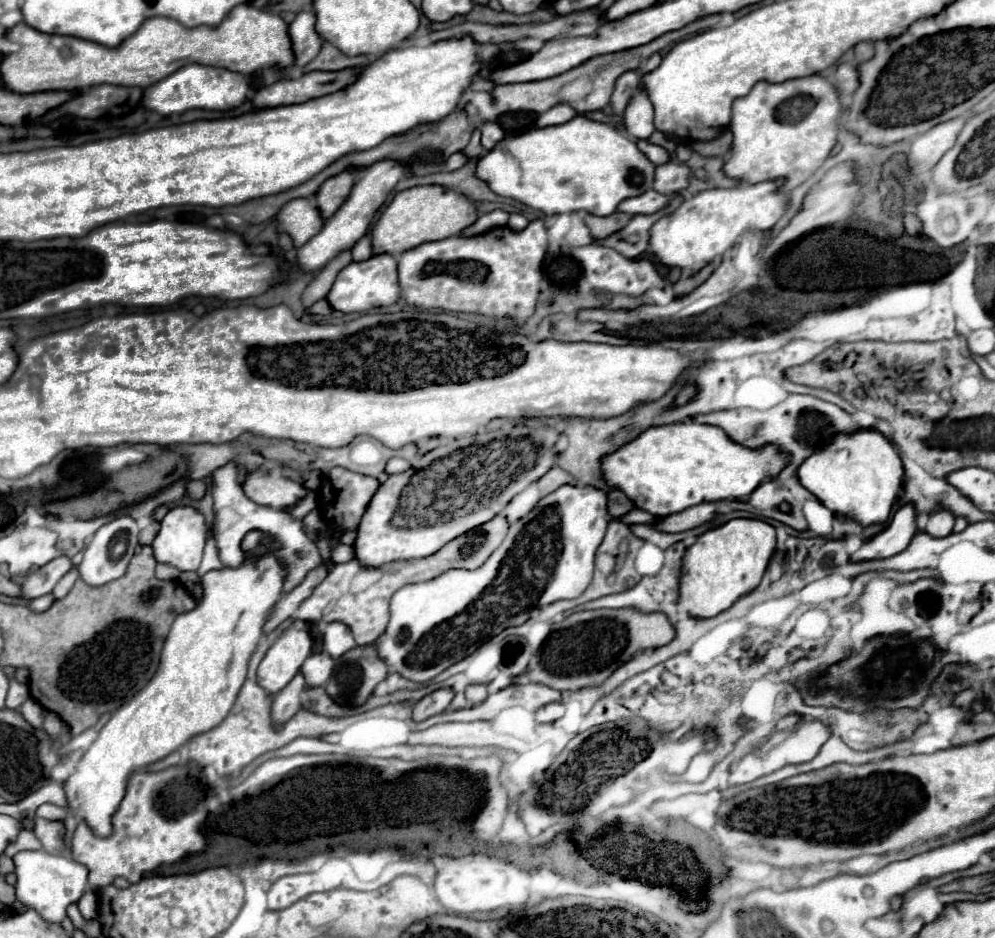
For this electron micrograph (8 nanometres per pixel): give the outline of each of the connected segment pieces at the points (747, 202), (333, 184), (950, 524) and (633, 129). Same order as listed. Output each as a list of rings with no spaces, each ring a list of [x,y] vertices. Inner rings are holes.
[[[776,182],[760,184],[738,184],[734,188],[716,188],[694,194],[686,200],[686,210],[678,210],[672,216],[660,218],[650,230],[650,250],[666,266],[680,266],[686,272],[698,272],[714,256],[724,254],[734,246],[736,238],[748,230],[764,232],[770,230],[776,220],[784,214],[786,194],[778,194]]]
[[[350,168],[350,172],[340,172],[338,176],[328,178],[316,198],[318,198],[318,210],[322,214],[322,218],[330,218],[348,198],[350,190],[354,186],[354,170]]]
[[[938,510],[930,516],[930,522],[926,526],[926,532],[930,536],[936,536],[936,538],[942,538],[942,536],[948,536],[954,528],[954,516],[950,510]]]
[[[638,86],[638,92],[634,92],[634,100],[630,100],[630,104],[626,106],[624,124],[626,136],[634,140],[646,140],[654,132],[654,110],[642,86]]]

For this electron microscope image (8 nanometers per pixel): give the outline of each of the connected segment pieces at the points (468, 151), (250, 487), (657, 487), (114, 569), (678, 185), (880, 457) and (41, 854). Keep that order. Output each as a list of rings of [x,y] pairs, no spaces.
[[[476,128],[476,130],[472,132],[470,144],[464,148],[464,154],[470,156],[470,158],[476,158],[476,156],[480,156],[480,152],[482,152],[482,148],[480,148],[480,128]]]
[[[264,468],[250,472],[242,490],[252,502],[270,508],[288,508],[308,492],[302,484],[290,478],[276,478]]]
[[[684,420],[648,428],[616,452],[602,456],[600,472],[602,480],[610,488],[622,490],[636,508],[660,518],[702,502],[746,498],[766,478],[774,478],[786,462],[788,456],[776,446],[748,450],[730,442],[718,426]]]
[[[120,514],[114,520],[110,520],[108,524],[104,524],[88,542],[86,550],[84,550],[84,560],[78,566],[80,570],[80,578],[90,584],[90,586],[102,586],[106,582],[112,582],[120,576],[124,576],[126,566],[130,562],[130,558],[134,556],[134,548],[138,544],[138,524],[130,514]]]
[[[670,160],[666,164],[656,166],[654,172],[654,190],[660,194],[676,194],[688,186],[688,166],[678,162],[676,164]]]
[[[858,430],[852,434],[844,434],[844,432],[834,434],[834,440],[830,440],[826,448],[822,448],[822,452],[814,452],[814,456],[808,456],[798,466],[796,476],[800,484],[808,492],[812,492],[828,510],[844,516],[854,516],[854,520],[858,520],[862,526],[870,526],[888,520],[892,504],[896,502],[896,494],[902,484],[904,468],[896,446],[884,434],[876,430]]]
[[[22,850],[14,858],[14,874],[16,874],[16,900],[34,908],[48,922],[62,922],[66,918],[66,908],[72,902],[78,902],[86,892],[88,870],[86,866],[66,858],[62,854],[50,854],[44,850]]]

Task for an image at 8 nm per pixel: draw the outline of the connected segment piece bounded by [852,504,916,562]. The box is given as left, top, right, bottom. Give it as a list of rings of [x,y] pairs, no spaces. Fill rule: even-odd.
[[[904,504],[896,510],[886,530],[878,532],[874,538],[862,544],[860,550],[852,554],[854,562],[872,558],[890,558],[902,552],[916,534],[916,508],[914,504]]]

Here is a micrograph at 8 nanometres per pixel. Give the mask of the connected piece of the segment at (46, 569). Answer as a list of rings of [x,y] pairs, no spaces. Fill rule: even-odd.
[[[58,556],[44,564],[42,568],[34,570],[30,576],[26,576],[22,584],[22,596],[24,598],[38,598],[44,594],[50,594],[56,582],[72,568],[72,562],[68,556]]]

